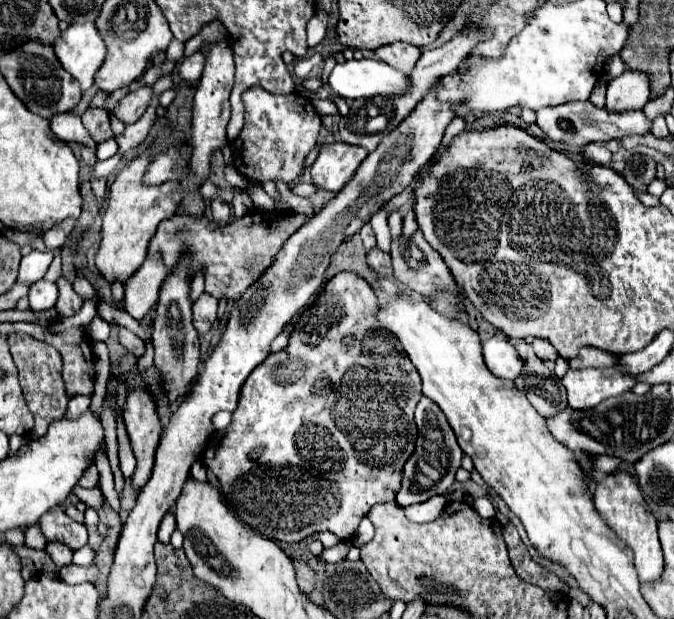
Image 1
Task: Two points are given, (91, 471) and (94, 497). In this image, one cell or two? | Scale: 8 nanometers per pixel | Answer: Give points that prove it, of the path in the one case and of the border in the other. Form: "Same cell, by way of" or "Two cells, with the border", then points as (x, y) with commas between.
Two cells, with the border (78, 484), (79, 486), (85, 489), (92, 489), (99, 486)

